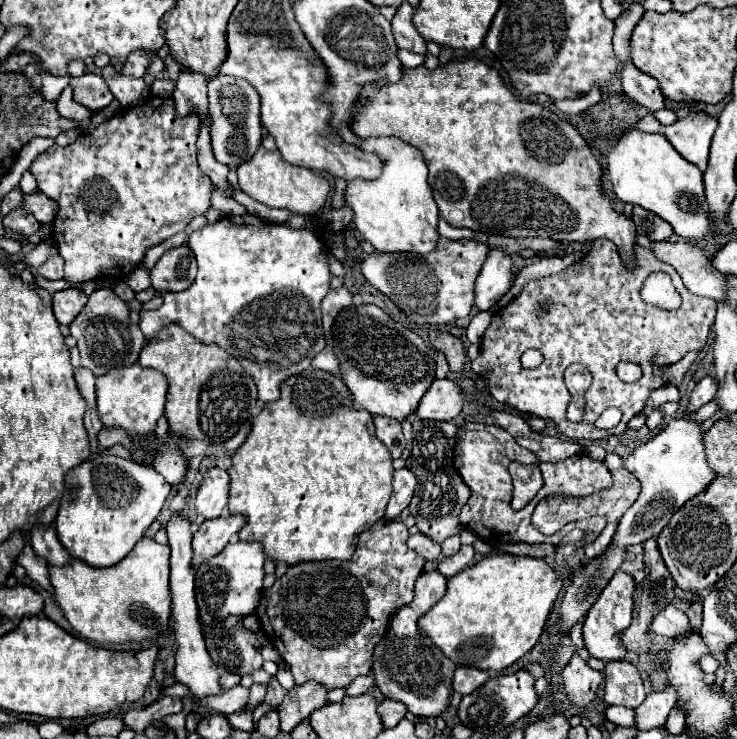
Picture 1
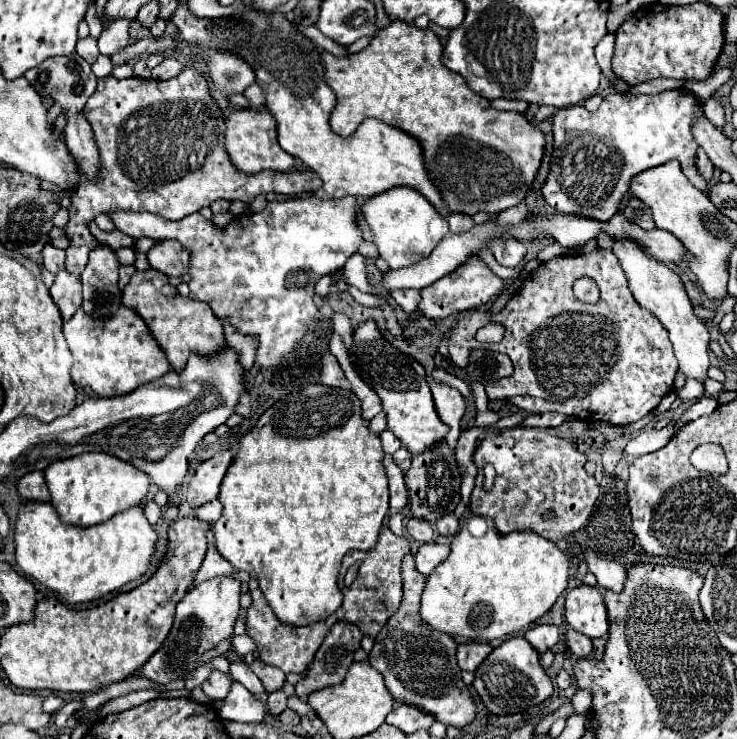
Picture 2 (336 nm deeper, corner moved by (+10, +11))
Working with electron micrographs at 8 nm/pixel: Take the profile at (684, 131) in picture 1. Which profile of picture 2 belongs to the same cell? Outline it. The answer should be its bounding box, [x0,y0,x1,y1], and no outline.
[542,89,708,221]

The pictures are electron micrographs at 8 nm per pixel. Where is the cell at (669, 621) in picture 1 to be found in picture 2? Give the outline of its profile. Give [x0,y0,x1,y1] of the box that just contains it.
[584,549,626,593]

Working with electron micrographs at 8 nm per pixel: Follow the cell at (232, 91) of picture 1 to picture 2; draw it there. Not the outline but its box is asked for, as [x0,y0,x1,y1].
[206,53,256,97]

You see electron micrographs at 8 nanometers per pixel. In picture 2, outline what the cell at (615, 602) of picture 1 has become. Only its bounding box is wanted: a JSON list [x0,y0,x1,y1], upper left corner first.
[566,585,610,639]

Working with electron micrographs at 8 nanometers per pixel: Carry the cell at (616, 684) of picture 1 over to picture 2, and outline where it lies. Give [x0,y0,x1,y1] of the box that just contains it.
[566,629,594,659]

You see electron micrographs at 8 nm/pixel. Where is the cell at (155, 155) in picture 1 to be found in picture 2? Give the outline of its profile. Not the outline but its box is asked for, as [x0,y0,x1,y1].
[64,67,322,275]

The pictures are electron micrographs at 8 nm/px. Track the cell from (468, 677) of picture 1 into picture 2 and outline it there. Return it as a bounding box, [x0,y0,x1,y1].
[458,643,492,671]

